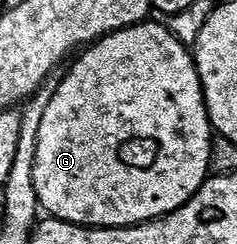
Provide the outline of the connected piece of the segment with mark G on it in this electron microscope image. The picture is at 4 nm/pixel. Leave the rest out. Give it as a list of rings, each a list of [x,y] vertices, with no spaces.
[[[153,21],[136,22],[134,26],[124,26],[121,30],[102,34],[96,42],[86,45],[80,51],[81,59],[69,71],[64,71],[55,96],[51,96],[51,104],[47,104],[47,112],[43,112],[43,124],[39,124],[39,136],[35,144],[33,183],[40,209],[46,215],[77,222],[80,226],[134,226],[136,222],[145,222],[148,218],[161,218],[182,206],[201,187],[201,183],[210,173],[209,113],[205,107],[199,72],[193,62],[190,47],[177,39],[168,25],[161,23],[160,26]]]

